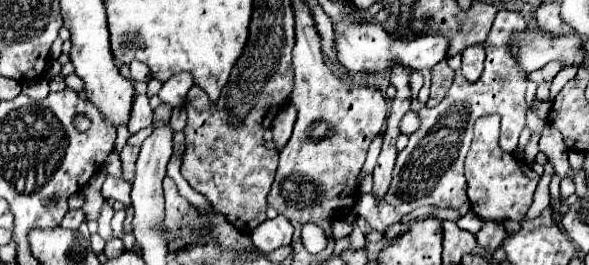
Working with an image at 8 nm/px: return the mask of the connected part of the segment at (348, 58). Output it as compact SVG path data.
M332 22L334 26L334 50L340 64L350 72L380 72L394 68L394 64L410 66L412 70L428 72L436 66L438 60L444 60L448 54L448 40L444 36L420 36L416 40L398 40L388 36L388 32L370 22Z

